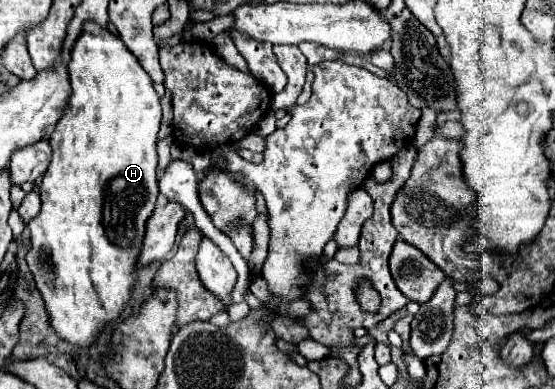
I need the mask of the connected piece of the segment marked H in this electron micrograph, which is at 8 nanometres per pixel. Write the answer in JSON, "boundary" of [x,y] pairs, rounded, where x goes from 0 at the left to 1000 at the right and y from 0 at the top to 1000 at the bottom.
{"boundary":[[[151,59],[148,90],[137,100],[133,126],[126,136],[126,157],[123,157],[123,203],[126,203],[126,224],[130,224],[130,244],[123,254],[123,270],[112,290],[112,301],[105,306],[94,347],[90,347],[90,378],[94,378],[94,414],[86,440],[79,445],[76,476],[72,476],[72,506],[76,506],[76,542],[65,563],[58,563],[50,573],[54,584],[54,604],[58,604],[58,635],[47,656],[47,671],[54,681],[54,697],[65,717],[65,733],[83,774],[86,789],[86,810],[90,810],[90,835],[97,841],[101,861],[119,871],[130,887],[141,892],[159,892],[169,882],[169,871],[180,861],[187,830],[195,820],[209,820],[216,810],[216,799],[223,794],[223,784],[231,779],[234,763],[234,738],[245,722],[245,661],[256,640],[256,614],[259,614],[259,578],[263,563],[274,553],[277,542],[277,522],[285,506],[285,465],[281,465],[281,424],[285,424],[285,398],[281,398],[281,347],[288,332],[288,301],[292,301],[292,280],[288,280],[288,249],[274,224],[274,203],[270,193],[256,177],[256,167],[249,162],[249,152],[231,131],[231,121],[220,111],[220,100],[205,85],[198,85],[191,69],[180,69],[177,59]]]}

